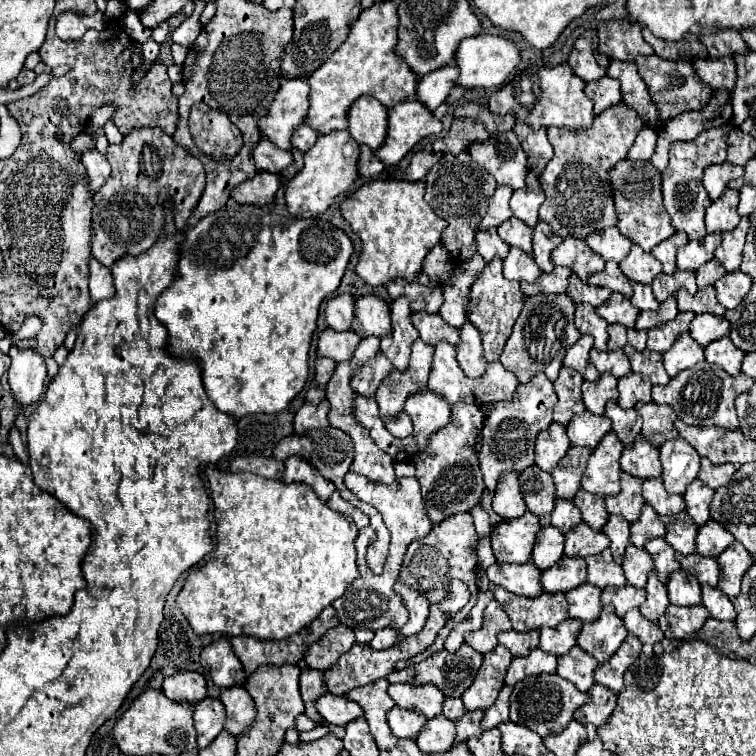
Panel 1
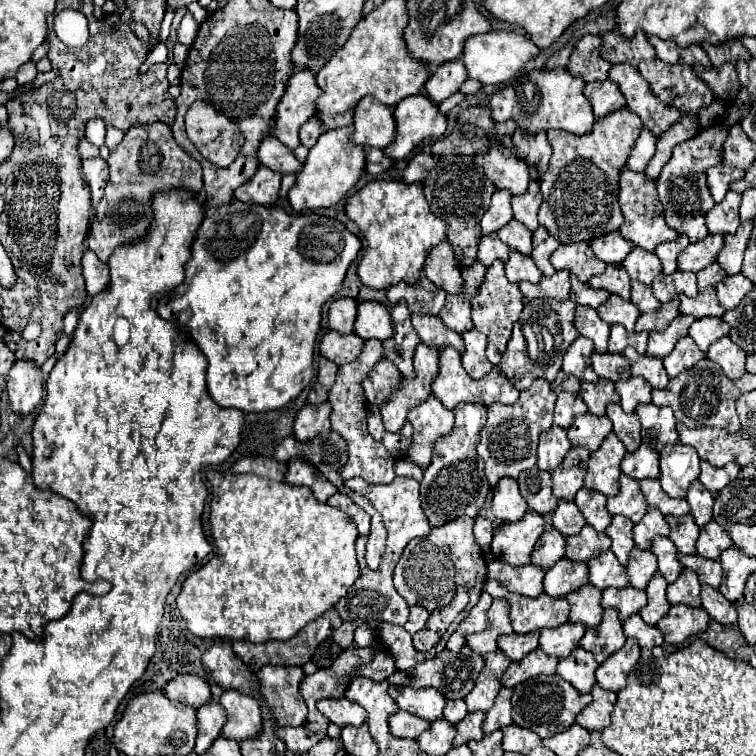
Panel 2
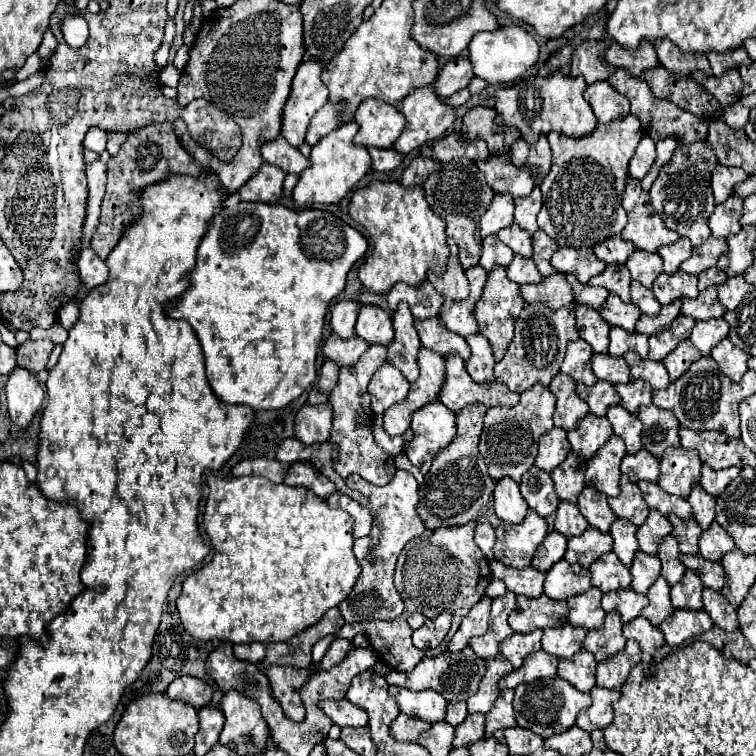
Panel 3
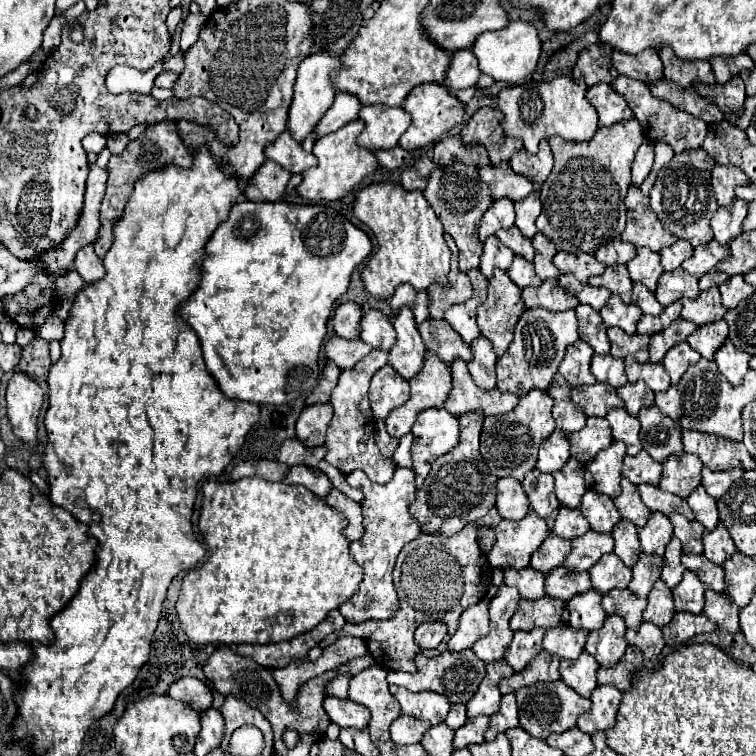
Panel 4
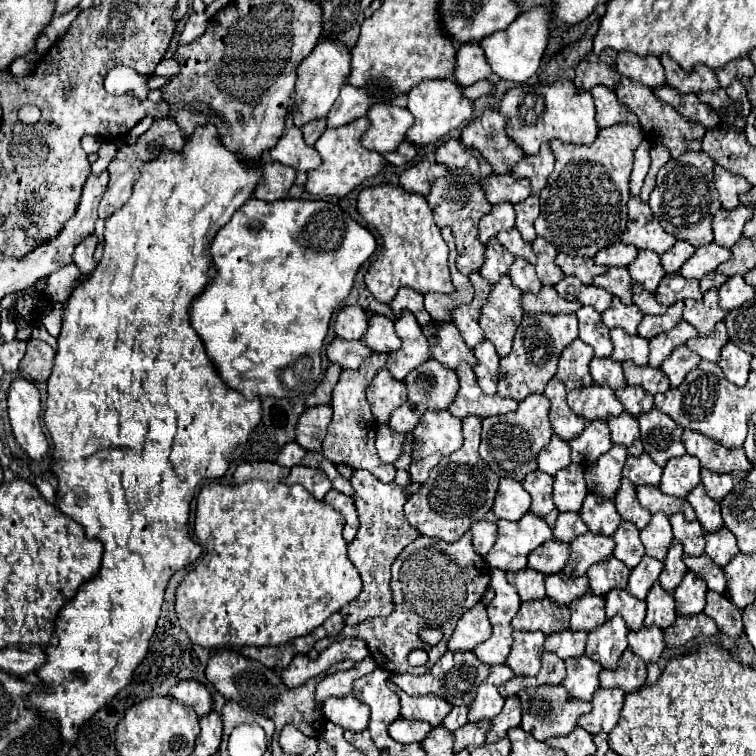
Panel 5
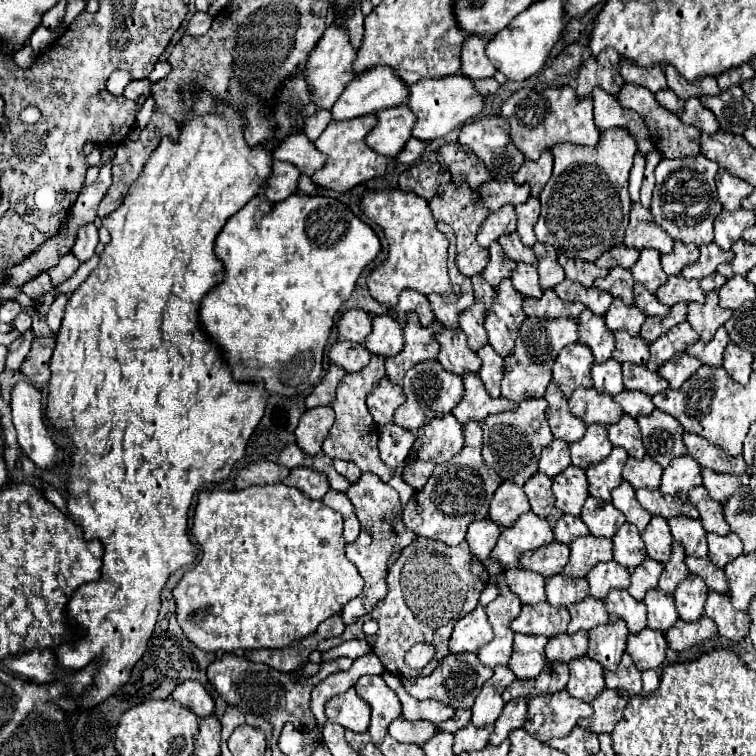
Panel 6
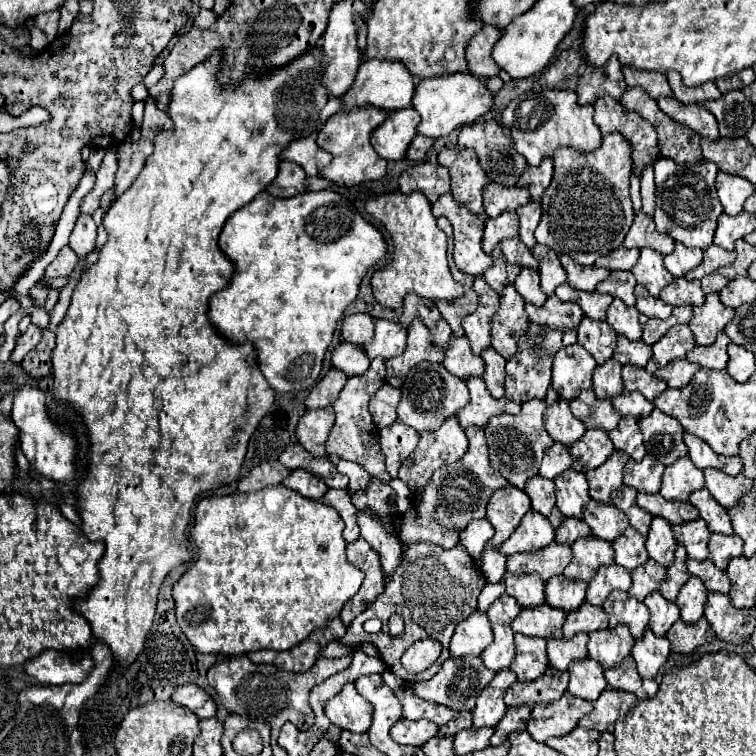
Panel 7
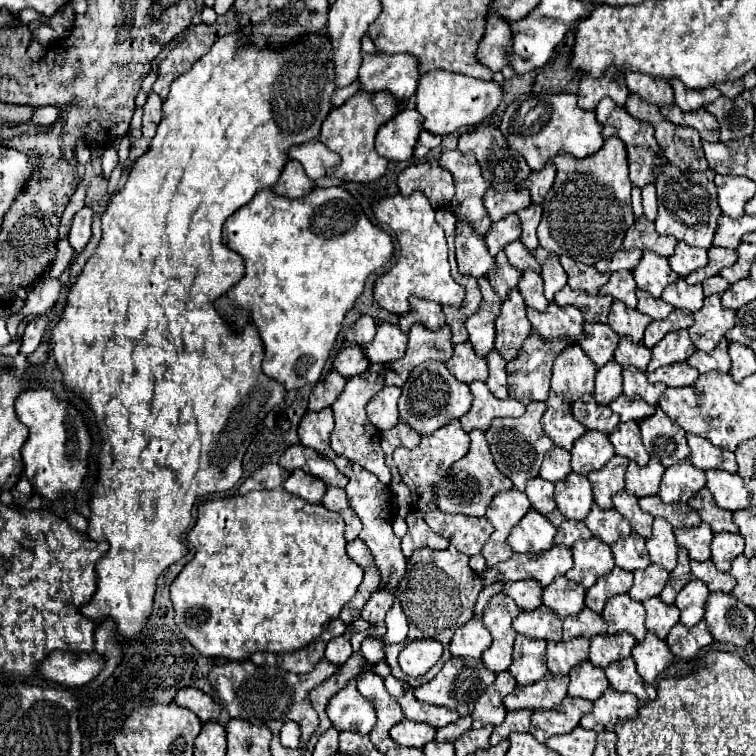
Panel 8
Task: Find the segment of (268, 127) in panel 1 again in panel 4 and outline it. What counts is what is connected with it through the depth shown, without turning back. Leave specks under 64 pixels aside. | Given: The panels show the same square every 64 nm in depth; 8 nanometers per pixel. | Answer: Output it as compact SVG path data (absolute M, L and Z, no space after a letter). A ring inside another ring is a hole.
M314 52L304 62L300 62L296 84L294 84L294 98L288 110L288 130L298 144L304 142L304 138L316 126L316 120L320 120L322 112L326 112L328 106L332 104L334 88L332 82L328 80L328 74L338 66L340 66L340 56L324 56L324 52Z

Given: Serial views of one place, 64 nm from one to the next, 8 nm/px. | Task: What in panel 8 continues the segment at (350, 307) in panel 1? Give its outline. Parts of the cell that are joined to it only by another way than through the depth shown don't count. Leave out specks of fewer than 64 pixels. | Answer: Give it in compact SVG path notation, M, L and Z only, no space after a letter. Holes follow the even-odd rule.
M360 316L360 318L354 322L354 326L346 330L346 340L352 342L352 344L364 346L364 344L372 342L374 332L376 332L376 322L374 322L374 318L370 318L370 316Z

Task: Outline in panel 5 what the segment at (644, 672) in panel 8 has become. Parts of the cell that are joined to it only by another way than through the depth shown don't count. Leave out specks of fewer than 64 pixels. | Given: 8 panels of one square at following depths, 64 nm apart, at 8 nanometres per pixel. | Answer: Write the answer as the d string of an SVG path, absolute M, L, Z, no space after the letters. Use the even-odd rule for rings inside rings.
M644 626L638 632L628 632L628 648L636 652L644 662L658 662L664 650L662 630L656 626Z

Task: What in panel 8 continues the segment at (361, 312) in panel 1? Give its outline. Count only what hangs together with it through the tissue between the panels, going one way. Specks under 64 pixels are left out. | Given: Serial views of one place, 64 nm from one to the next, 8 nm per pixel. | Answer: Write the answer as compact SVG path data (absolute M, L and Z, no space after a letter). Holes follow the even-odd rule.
M382 322L376 328L374 340L364 348L370 362L388 364L392 360L398 360L406 352L408 334L404 334L396 324Z

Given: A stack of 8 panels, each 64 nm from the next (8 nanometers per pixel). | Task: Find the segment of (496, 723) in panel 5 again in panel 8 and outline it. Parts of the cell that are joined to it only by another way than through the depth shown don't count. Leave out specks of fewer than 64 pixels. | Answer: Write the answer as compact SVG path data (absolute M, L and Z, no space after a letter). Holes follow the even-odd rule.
M526 708L524 710L516 710L516 712L508 712L506 718L504 718L504 722L494 728L490 744L496 746L504 738L508 738L512 732L528 732L528 728L530 728L530 716L532 716L532 710L526 710Z

